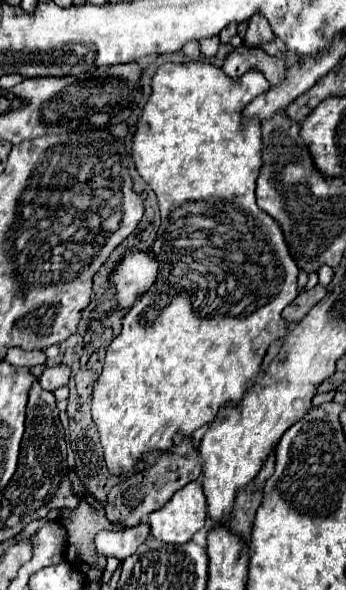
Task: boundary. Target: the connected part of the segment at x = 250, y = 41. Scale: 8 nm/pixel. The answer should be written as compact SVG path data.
M254 16L250 18L250 26L248 32L244 36L244 46L252 46L252 48L262 48L268 42L274 42L276 36L270 30L270 24L262 18L262 16Z

